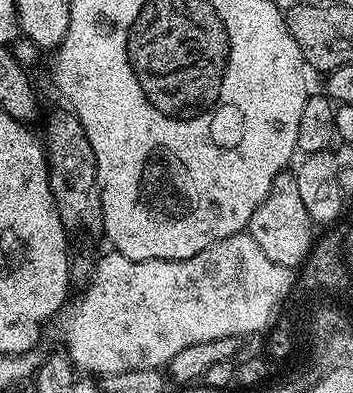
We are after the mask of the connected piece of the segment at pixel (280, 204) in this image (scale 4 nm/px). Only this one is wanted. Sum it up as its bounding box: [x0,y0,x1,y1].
[246,171,314,267]

